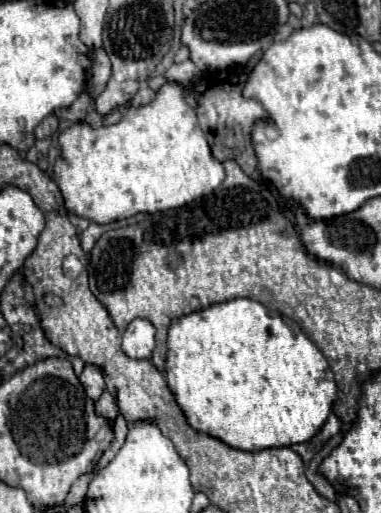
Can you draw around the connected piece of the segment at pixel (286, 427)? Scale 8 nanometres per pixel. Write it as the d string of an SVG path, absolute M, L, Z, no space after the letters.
M235 298L175 320L167 338L167 384L191 428L239 450L265 450L311 440L325 424L337 386L321 350L285 316L269 314L261 302Z

